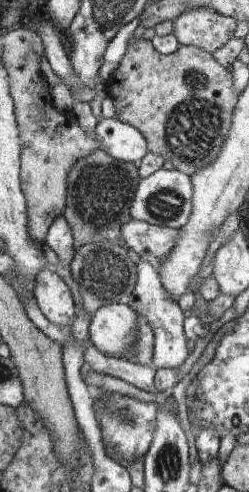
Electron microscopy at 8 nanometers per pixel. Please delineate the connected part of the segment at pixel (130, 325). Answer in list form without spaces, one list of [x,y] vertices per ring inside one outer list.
[[[128,304],[103,305],[89,325],[89,339],[108,357],[123,358],[134,345],[138,314]]]

